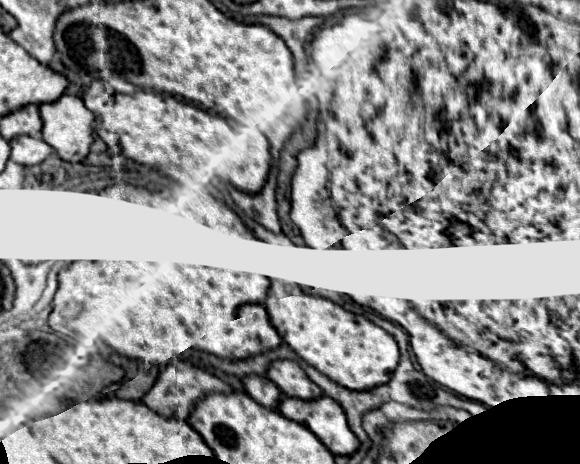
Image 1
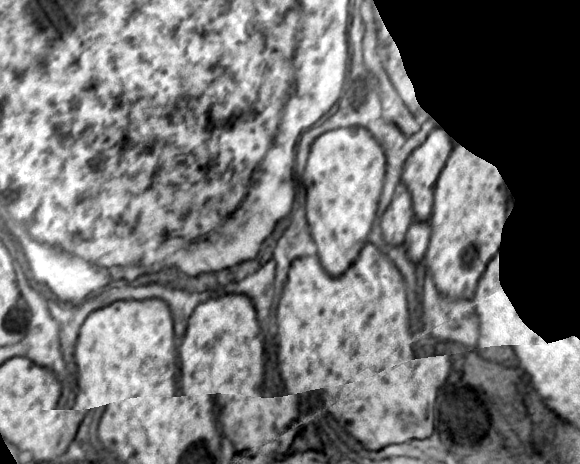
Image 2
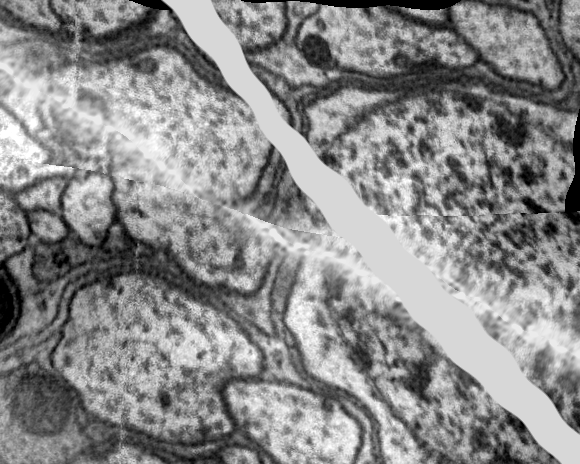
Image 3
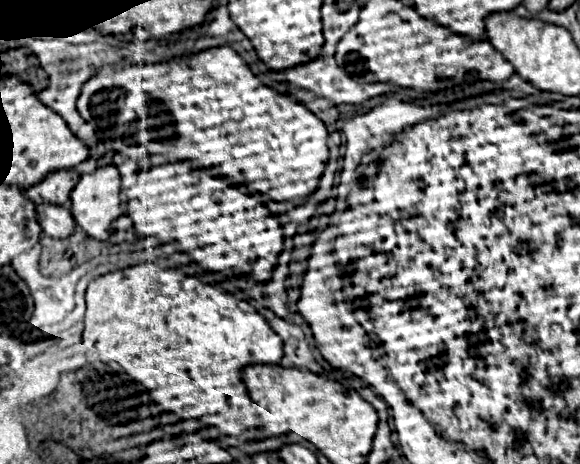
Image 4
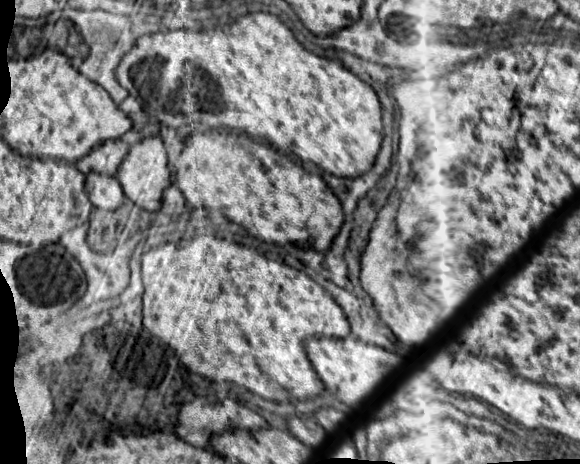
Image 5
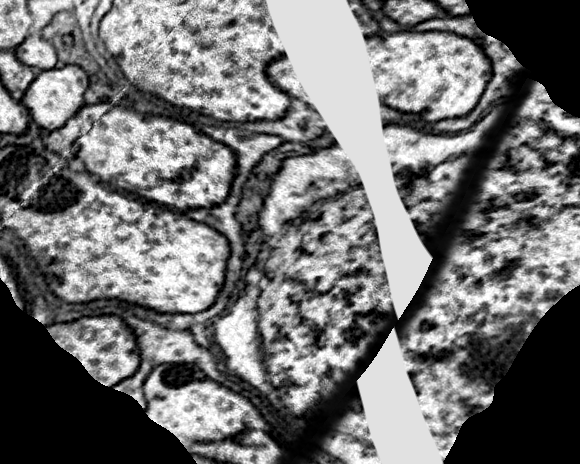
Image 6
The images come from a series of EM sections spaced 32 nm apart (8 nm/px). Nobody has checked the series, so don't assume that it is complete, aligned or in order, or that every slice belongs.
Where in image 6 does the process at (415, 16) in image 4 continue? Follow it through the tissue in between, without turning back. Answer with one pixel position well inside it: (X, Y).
(193, 414)

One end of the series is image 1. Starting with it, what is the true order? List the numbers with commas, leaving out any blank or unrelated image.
1, 2, 6, 3, 4, 5

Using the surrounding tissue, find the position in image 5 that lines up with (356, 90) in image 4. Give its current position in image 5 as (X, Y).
(407, 52)

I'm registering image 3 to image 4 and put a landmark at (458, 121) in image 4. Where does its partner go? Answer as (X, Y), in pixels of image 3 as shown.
(418, 106)

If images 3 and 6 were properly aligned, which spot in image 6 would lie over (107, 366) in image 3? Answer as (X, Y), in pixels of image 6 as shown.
(169, 7)

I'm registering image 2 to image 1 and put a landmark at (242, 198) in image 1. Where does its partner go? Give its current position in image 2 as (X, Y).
(262, 305)

